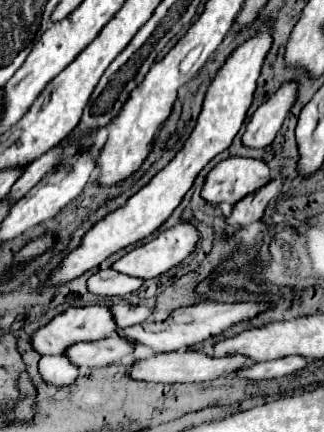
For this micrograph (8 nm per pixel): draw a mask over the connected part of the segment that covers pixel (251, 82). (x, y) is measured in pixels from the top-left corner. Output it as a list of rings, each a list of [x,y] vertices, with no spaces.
[[[265,23],[265,27],[261,29],[261,33],[257,37],[253,37],[251,41],[237,47],[237,51],[229,57],[229,61],[221,67],[217,77],[211,81],[211,87],[207,89],[207,95],[205,95],[203,111],[197,119],[197,127],[193,129],[191,137],[185,141],[183,149],[175,155],[175,159],[163,171],[159,171],[143,189],[139,189],[121,209],[107,215],[83,237],[79,249],[71,251],[65,257],[65,261],[53,271],[53,275],[51,275],[53,285],[65,283],[69,279],[75,279],[75,277],[95,269],[97,265],[101,265],[101,261],[105,261],[115,251],[119,251],[135,241],[141,241],[159,229],[159,225],[173,213],[173,209],[181,203],[185,193],[193,187],[201,169],[215,155],[225,151],[231,145],[237,131],[241,129],[245,113],[253,99],[255,81],[259,77],[259,71],[261,71],[261,65],[263,65],[263,59],[265,59],[269,47],[271,47],[271,23]]]

